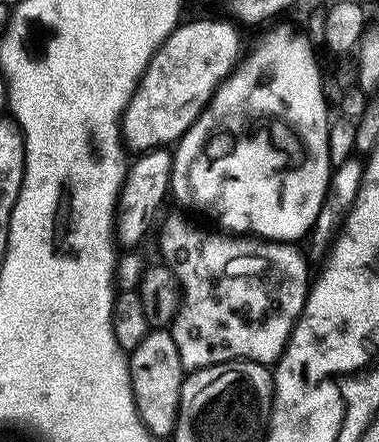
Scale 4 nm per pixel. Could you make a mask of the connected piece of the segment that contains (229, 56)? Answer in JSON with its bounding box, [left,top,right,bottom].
[122,17,244,151]

